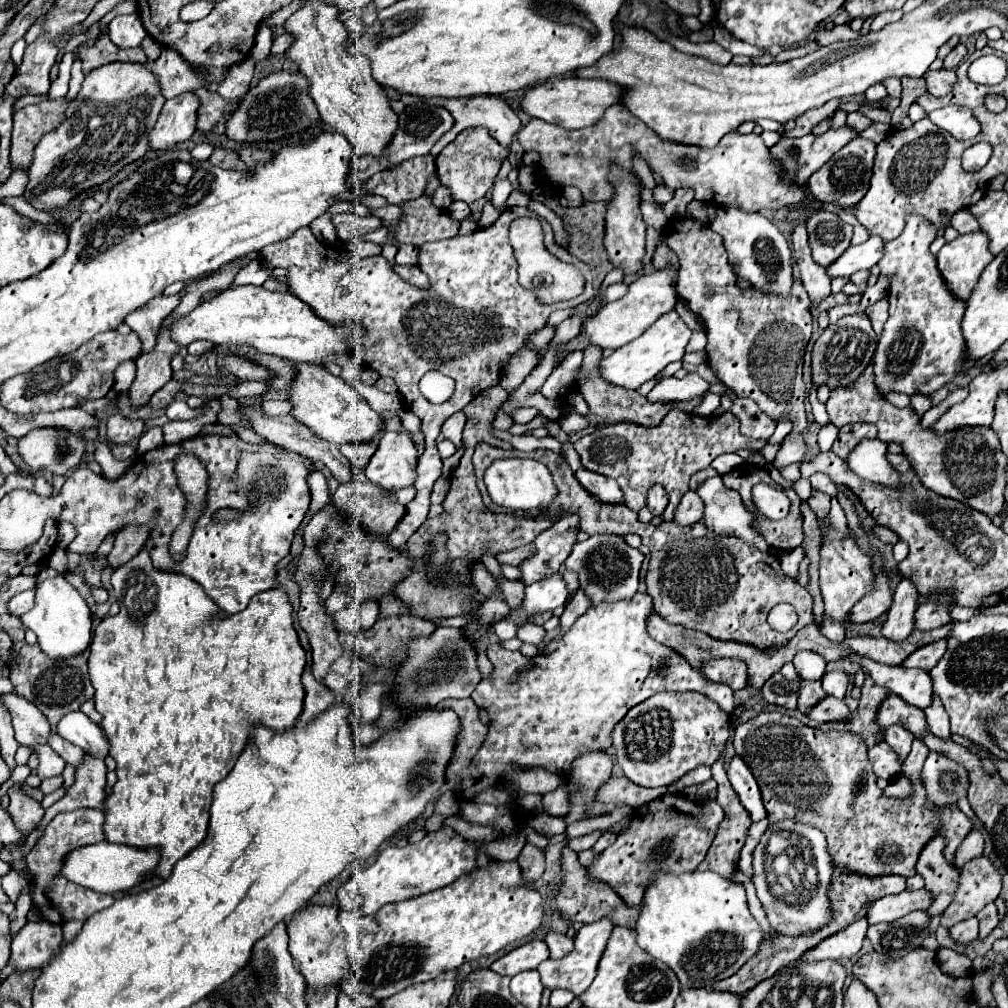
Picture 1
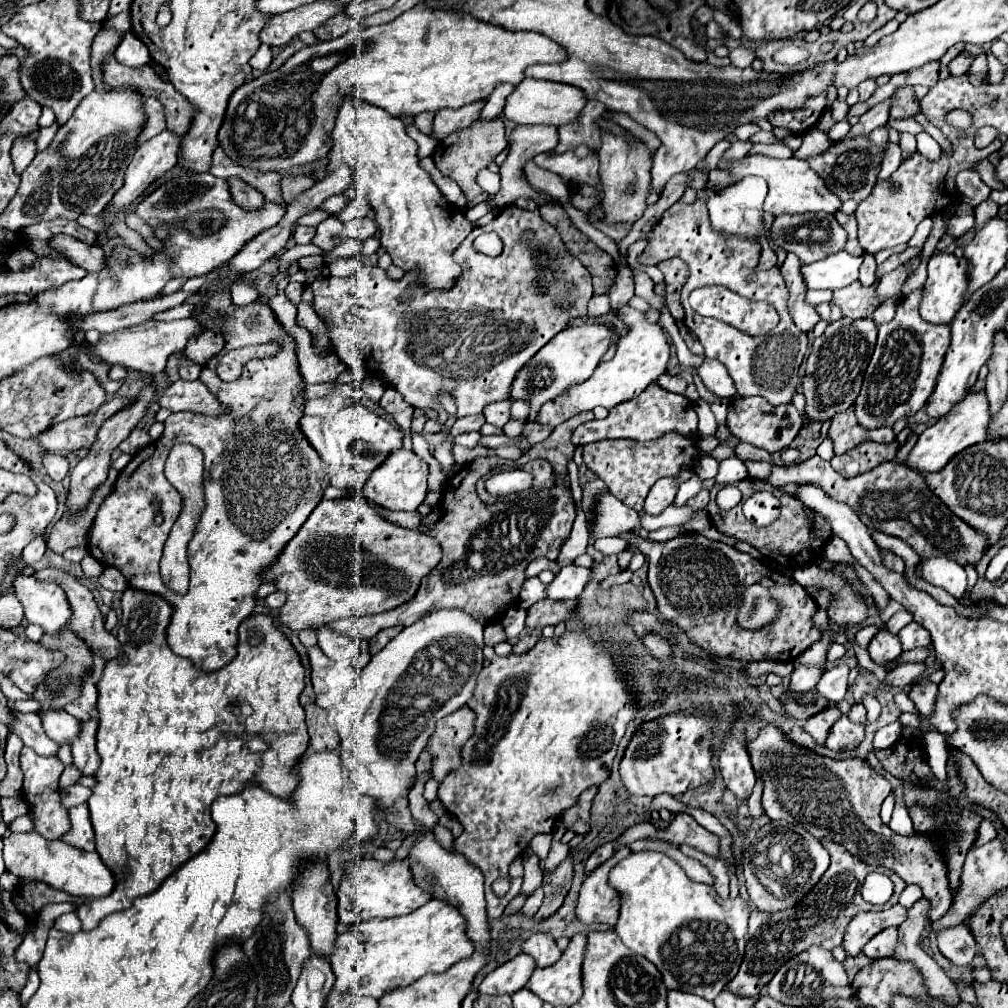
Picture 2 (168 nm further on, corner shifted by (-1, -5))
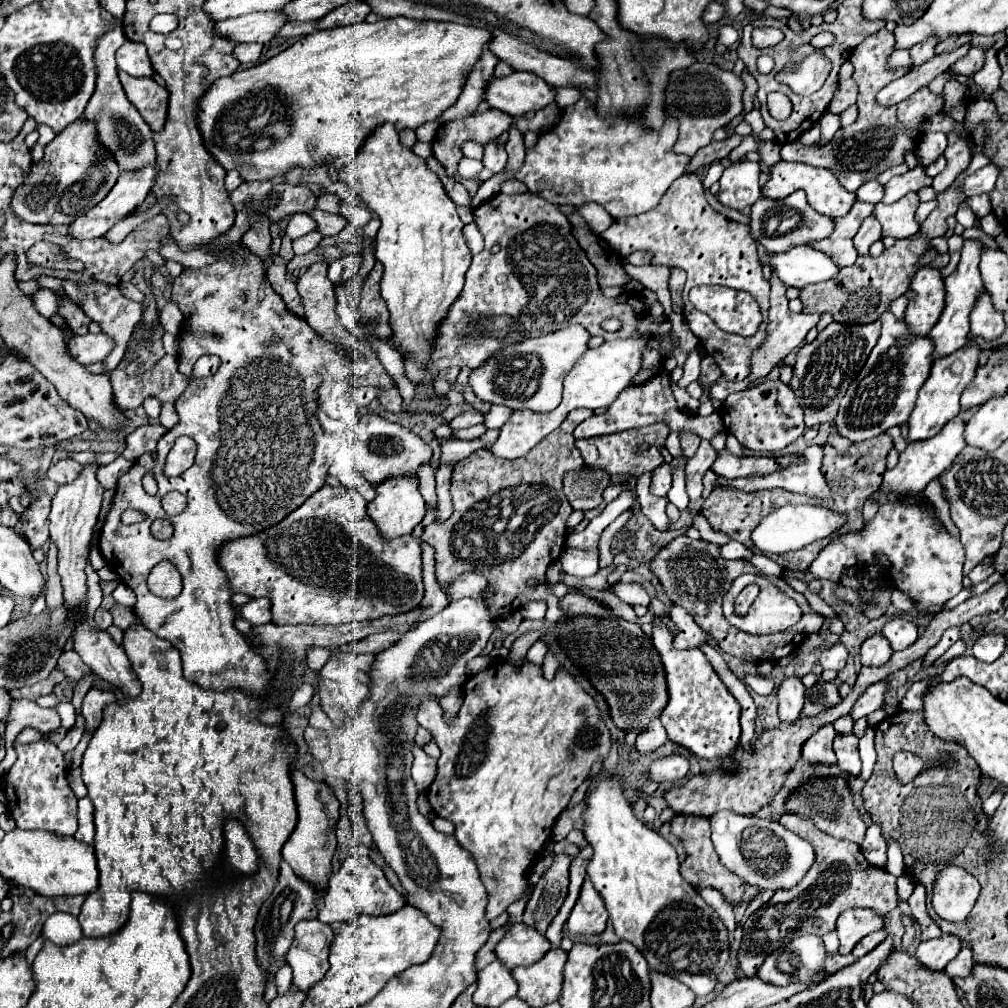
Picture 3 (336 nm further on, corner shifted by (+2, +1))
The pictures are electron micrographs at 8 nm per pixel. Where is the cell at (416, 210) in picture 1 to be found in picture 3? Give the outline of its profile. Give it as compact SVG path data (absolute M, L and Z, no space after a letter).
M392 123L378 125L360 147L358 155L344 167L346 183L358 193L366 207L380 219L380 231L376 235L376 259L384 265L382 277L382 297L390 311L390 323L394 331L396 347L402 353L414 353L416 361L424 367L430 355L432 339L436 335L436 325L446 317L450 305L460 295L464 287L464 275L470 267L472 251L462 235L464 223L456 213L456 205L446 195L438 175L426 167L426 161L418 157L412 149L400 143L398 129Z

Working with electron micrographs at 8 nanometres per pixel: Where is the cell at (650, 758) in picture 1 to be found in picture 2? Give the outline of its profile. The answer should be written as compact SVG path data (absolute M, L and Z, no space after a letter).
M665 715L655 721L639 725L633 735L625 757L621 761L621 779L633 795L681 795L699 785L711 783L713 779L713 755L709 751L713 719L709 715Z

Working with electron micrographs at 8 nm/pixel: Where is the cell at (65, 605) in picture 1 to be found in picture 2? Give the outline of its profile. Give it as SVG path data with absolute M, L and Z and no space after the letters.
M17 571L13 573L13 593L23 603L27 621L41 625L45 633L59 631L71 619L71 607L57 583L37 581L33 575Z

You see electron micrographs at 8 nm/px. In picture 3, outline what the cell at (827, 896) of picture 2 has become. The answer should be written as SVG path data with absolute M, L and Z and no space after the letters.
M786 813L780 817L779 823L814 845L816 863L806 873L806 877L798 883L802 887L796 887L792 891L776 891L772 895L774 901L768 901L746 919L744 937L738 951L740 975L744 977L756 977L760 965L764 963L764 957L784 947L788 941L792 941L792 937L810 935L810 933L822 937L834 931L836 919L844 909L870 907L880 915L888 915L898 905L896 877L868 863L856 843L834 839L828 833L816 829L812 821L802 819L798 815Z

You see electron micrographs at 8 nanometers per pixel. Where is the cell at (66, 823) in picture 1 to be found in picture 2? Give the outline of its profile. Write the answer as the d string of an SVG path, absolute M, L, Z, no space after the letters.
M87 803L71 807L69 817L71 817L71 833L63 835L63 841L83 851L95 851L95 835L93 835L93 825L91 825Z

